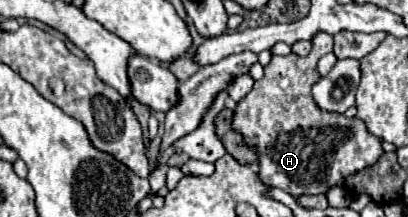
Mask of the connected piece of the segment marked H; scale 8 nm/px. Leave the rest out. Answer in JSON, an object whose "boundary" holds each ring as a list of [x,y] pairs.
{"boundary":[[[320,32],[314,40],[312,40],[314,48],[312,52],[304,58],[298,54],[288,54],[288,56],[272,56],[270,64],[264,68],[264,78],[254,82],[254,88],[246,94],[244,100],[238,102],[236,112],[234,112],[234,130],[238,130],[244,136],[244,142],[248,142],[250,146],[256,146],[258,150],[258,164],[260,164],[260,180],[268,186],[274,188],[282,188],[292,196],[302,196],[302,194],[324,194],[328,188],[342,184],[342,180],[352,174],[358,172],[370,164],[374,164],[380,154],[382,154],[382,142],[370,134],[368,140],[368,130],[364,126],[364,122],[360,122],[358,118],[344,118],[342,114],[336,112],[322,112],[310,94],[312,84],[320,78],[318,70],[316,70],[316,62],[332,52],[332,36]]]}

